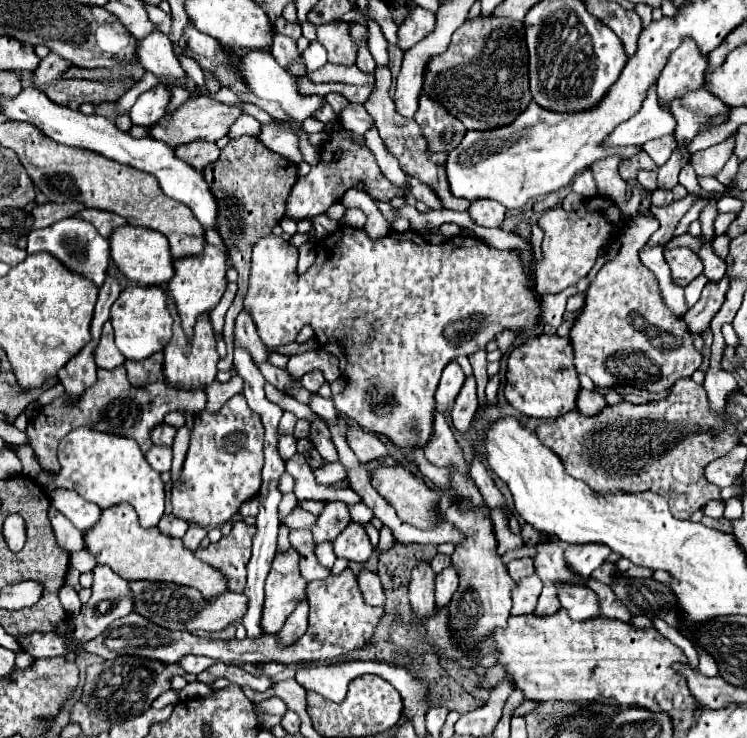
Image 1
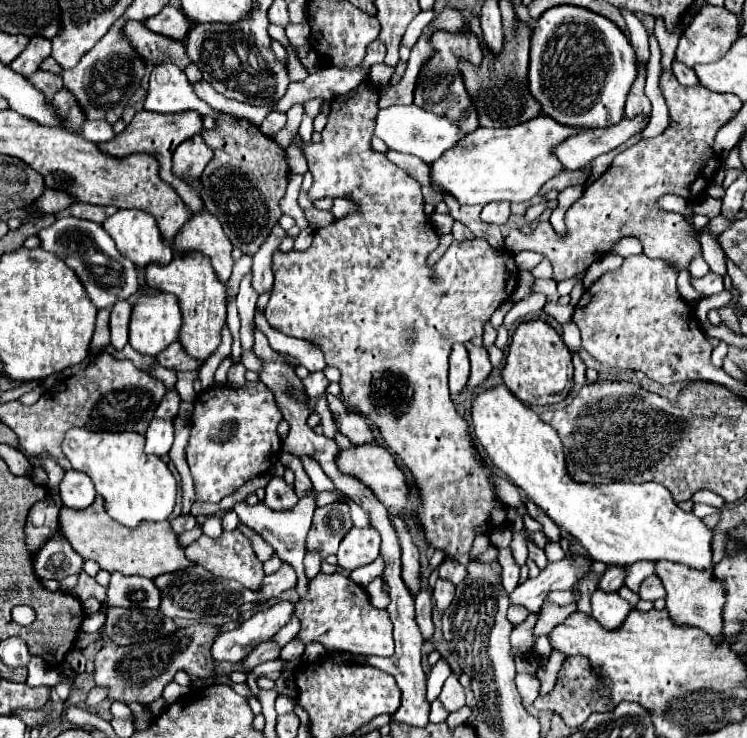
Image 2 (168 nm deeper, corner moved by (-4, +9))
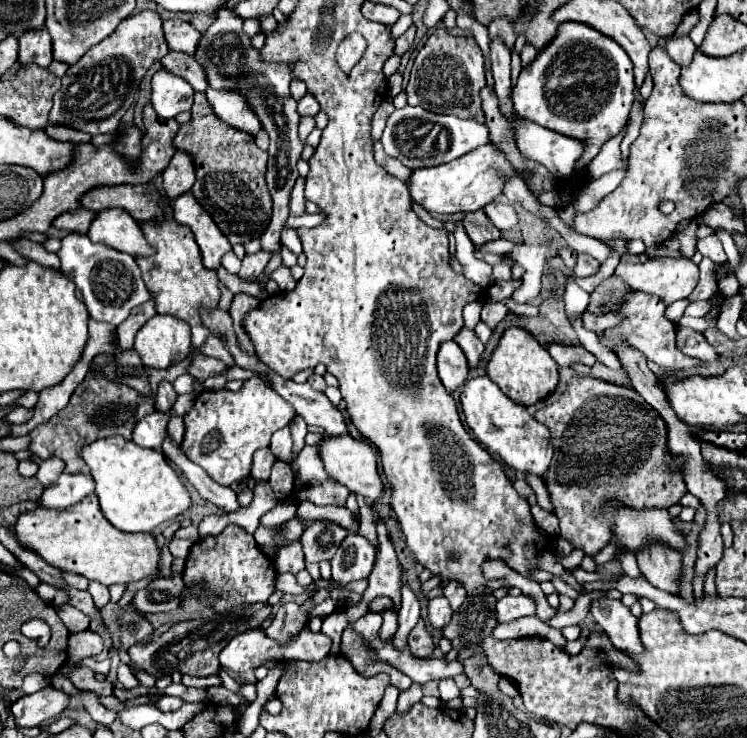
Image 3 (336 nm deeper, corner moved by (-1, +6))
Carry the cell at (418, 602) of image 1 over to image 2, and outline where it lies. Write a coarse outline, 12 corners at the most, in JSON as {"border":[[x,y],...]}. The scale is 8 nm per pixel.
{"border":[[431,589],[415,597],[415,621],[423,639],[433,637]]}

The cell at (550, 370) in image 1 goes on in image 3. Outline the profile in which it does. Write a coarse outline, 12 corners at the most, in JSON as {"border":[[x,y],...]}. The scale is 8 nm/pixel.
{"border":[[512,326],[488,362],[488,378],[522,406],[556,390],[554,358]]}

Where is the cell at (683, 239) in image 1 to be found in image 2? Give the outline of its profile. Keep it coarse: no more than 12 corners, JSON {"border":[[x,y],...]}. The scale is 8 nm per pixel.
{"border":[[701,235],[709,269],[727,275],[725,253],[711,235]]}

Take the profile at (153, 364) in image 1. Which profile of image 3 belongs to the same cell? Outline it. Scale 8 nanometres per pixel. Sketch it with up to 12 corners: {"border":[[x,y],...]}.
{"border":[[190,352],[188,372],[206,380],[226,368],[218,358]]}

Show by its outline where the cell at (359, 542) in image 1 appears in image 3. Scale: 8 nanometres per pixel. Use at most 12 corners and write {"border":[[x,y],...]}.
{"border":[[350,532],[330,560],[332,580],[364,580],[372,572],[374,546]]}

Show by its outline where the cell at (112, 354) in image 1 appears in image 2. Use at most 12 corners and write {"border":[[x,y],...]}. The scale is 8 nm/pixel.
{"border":[[133,299],[111,311],[111,345],[119,351],[129,339]]}

